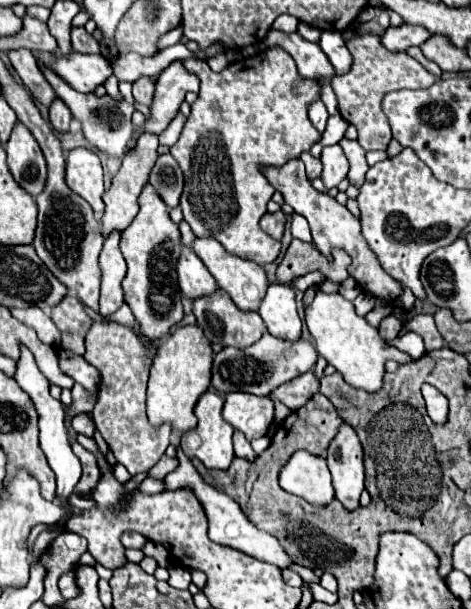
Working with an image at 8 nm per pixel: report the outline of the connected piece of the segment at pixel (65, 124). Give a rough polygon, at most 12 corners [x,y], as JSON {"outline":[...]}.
{"outline":[[55,98],[49,106],[49,120],[57,132],[67,132],[71,110]]}

